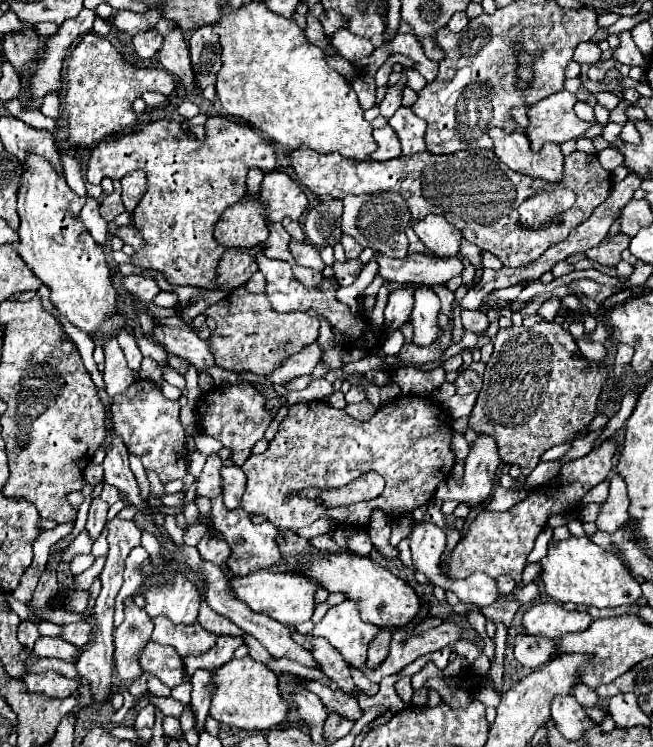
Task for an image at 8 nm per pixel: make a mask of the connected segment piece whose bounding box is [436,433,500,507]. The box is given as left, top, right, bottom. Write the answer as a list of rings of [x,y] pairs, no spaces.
[[[482,433],[480,437],[476,435],[470,453],[466,457],[466,471],[464,471],[464,481],[462,485],[452,483],[446,485],[446,481],[436,489],[436,497],[450,497],[456,501],[464,501],[470,507],[486,501],[492,495],[492,487],[496,481],[496,471],[500,465],[500,455],[498,455],[498,445],[494,437]]]

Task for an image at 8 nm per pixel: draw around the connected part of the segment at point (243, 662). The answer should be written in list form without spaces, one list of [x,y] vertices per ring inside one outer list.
[[[250,655],[242,659],[230,659],[226,665],[218,667],[214,673],[214,683],[216,691],[212,697],[210,715],[224,725],[234,725],[250,731],[268,731],[288,717],[290,705],[280,693],[278,675],[264,663],[254,661]]]

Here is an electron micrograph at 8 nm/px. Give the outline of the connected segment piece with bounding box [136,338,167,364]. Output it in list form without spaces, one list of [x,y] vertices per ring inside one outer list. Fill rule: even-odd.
[[[141,338],[136,342],[143,357],[149,356],[161,364],[167,364],[167,353],[160,346],[156,345],[151,339]]]

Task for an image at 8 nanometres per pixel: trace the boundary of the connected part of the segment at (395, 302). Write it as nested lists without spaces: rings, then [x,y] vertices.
[[[414,285],[398,287],[398,289],[390,291],[388,307],[386,307],[386,313],[384,313],[386,329],[394,331],[394,329],[398,329],[398,325],[410,321],[410,313],[412,313],[412,305],[414,305],[412,293],[414,293]]]

